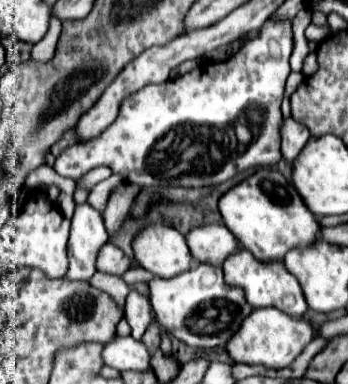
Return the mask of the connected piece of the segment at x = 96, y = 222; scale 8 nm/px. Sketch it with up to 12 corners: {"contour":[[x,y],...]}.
{"contour":[[76,205],[70,227],[70,281],[88,281],[108,241],[102,213]]}

